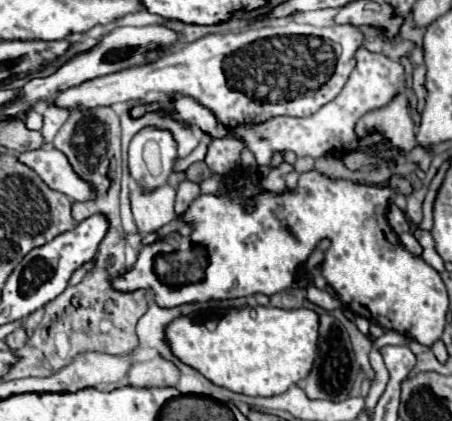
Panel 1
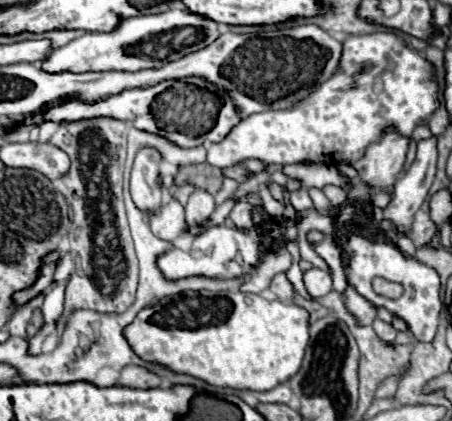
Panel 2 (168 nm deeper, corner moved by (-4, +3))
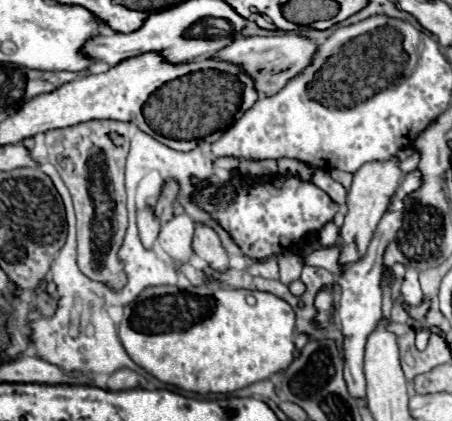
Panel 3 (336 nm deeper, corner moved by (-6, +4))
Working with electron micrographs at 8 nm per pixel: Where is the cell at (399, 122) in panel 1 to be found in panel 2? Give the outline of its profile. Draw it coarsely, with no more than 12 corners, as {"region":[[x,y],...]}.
{"region":[[394,126],[354,164],[372,190],[392,186],[410,138]]}

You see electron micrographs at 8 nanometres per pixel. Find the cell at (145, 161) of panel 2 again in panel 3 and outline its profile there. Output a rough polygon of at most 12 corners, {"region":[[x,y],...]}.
{"region":[[150,207],[138,211],[142,245],[152,249],[160,221]]}

